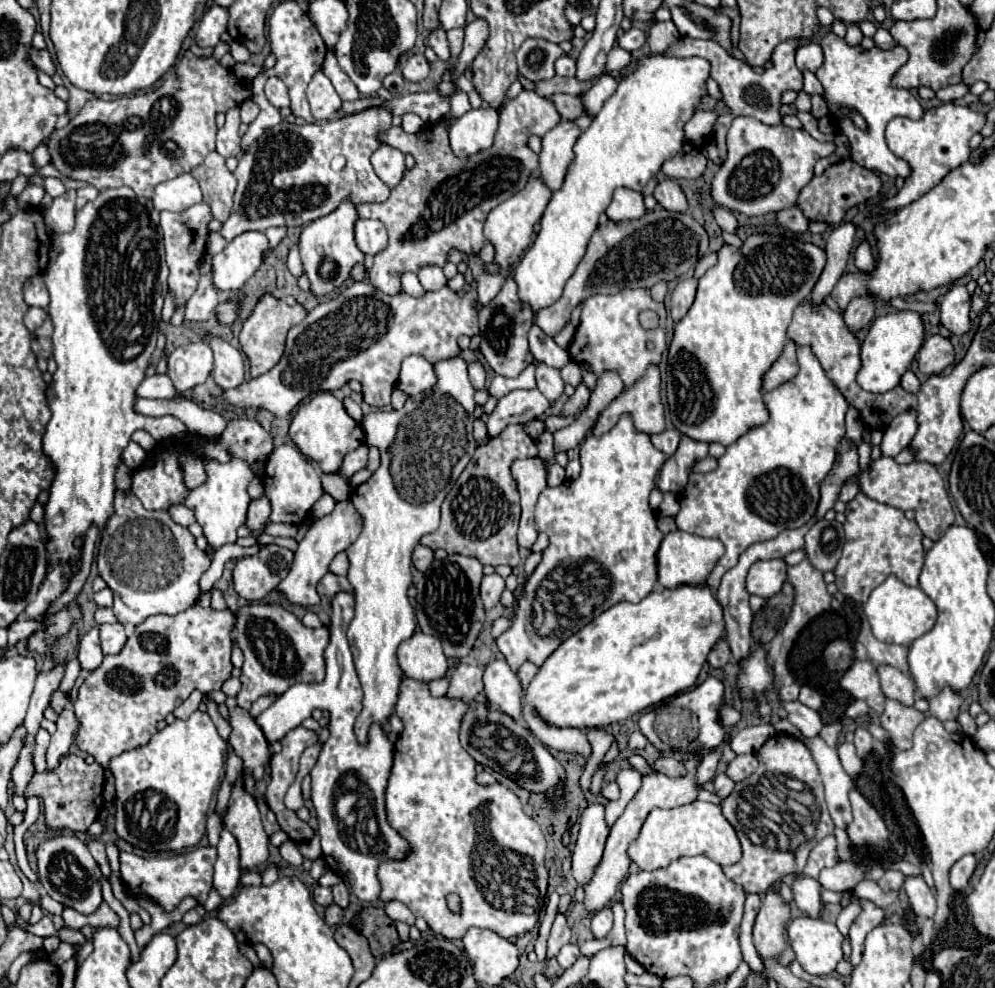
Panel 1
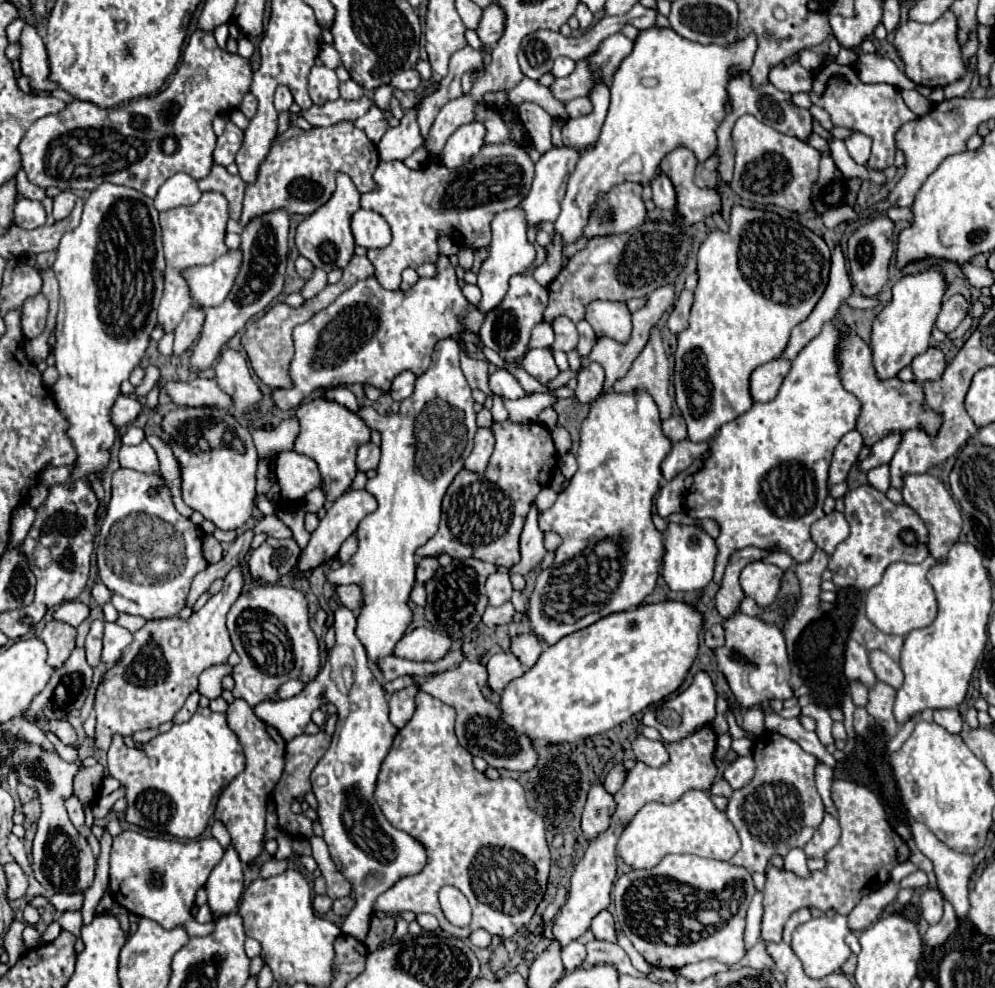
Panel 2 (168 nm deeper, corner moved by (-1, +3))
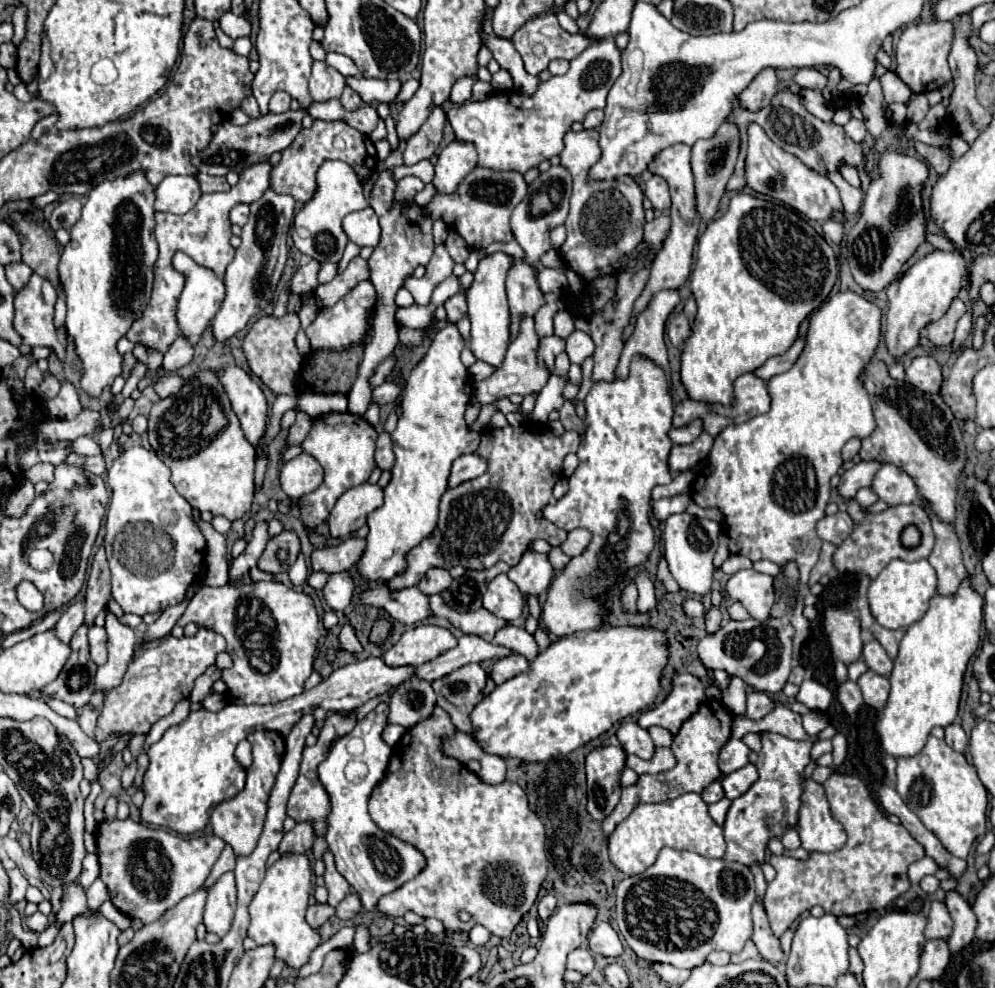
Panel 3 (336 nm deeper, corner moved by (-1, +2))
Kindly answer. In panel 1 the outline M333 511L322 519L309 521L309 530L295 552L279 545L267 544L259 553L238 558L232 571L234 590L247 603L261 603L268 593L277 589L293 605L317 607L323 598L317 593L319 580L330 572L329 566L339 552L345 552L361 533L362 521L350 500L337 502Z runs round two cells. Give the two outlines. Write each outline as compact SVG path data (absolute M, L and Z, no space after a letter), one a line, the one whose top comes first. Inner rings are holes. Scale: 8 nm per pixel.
M350 500L337 502L334 508L322 519L309 521L309 530L294 552L294 560L289 574L277 585L277 591L282 593L285 599L293 605L319 608L320 601L323 601L316 588L319 580L322 580L327 572L330 572L329 566L333 558L339 552L349 549L361 533L362 521Z
M267 544L256 555L238 558L232 571L234 590L247 603L261 603L289 574L293 560L293 551L274 544Z

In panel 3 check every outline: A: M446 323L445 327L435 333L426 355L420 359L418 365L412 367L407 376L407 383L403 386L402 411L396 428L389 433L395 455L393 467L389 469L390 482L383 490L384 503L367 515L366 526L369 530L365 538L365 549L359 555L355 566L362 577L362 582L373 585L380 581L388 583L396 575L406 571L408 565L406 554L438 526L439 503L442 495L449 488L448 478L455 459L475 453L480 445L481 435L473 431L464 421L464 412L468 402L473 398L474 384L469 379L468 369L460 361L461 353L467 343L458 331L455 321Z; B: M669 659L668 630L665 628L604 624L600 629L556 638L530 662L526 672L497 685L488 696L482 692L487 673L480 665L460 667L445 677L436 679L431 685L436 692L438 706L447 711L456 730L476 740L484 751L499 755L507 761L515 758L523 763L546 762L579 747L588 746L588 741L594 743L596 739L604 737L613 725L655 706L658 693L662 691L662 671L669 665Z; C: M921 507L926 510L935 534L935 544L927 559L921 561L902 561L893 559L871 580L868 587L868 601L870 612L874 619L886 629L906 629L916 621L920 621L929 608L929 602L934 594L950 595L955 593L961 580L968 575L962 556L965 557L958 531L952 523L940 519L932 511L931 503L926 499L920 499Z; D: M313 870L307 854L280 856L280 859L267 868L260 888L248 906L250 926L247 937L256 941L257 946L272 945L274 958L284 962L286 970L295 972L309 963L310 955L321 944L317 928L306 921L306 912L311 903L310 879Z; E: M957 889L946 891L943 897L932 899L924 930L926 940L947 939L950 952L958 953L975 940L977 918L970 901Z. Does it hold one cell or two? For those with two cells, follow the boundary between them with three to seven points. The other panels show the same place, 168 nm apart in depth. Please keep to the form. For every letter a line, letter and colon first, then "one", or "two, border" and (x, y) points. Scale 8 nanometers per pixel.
A: one
B: two, border (485, 696), (469, 715), (476, 739)
C: two, border (927, 559), (935, 571), (937, 591)
D: one
E: two, border (942, 898), (952, 922), (948, 938)

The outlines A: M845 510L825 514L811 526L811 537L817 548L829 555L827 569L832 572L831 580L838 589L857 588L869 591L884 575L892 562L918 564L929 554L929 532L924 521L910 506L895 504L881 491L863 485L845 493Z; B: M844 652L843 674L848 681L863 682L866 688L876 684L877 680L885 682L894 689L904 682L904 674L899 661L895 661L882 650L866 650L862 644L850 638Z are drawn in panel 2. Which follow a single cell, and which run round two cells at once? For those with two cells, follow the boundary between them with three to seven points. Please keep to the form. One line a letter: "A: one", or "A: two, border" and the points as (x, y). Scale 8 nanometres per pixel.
A: two, border (843, 512), (848, 525), (848, 535), (830, 555)
B: two, border (869, 651), (867, 653), (869, 667), (877, 679)

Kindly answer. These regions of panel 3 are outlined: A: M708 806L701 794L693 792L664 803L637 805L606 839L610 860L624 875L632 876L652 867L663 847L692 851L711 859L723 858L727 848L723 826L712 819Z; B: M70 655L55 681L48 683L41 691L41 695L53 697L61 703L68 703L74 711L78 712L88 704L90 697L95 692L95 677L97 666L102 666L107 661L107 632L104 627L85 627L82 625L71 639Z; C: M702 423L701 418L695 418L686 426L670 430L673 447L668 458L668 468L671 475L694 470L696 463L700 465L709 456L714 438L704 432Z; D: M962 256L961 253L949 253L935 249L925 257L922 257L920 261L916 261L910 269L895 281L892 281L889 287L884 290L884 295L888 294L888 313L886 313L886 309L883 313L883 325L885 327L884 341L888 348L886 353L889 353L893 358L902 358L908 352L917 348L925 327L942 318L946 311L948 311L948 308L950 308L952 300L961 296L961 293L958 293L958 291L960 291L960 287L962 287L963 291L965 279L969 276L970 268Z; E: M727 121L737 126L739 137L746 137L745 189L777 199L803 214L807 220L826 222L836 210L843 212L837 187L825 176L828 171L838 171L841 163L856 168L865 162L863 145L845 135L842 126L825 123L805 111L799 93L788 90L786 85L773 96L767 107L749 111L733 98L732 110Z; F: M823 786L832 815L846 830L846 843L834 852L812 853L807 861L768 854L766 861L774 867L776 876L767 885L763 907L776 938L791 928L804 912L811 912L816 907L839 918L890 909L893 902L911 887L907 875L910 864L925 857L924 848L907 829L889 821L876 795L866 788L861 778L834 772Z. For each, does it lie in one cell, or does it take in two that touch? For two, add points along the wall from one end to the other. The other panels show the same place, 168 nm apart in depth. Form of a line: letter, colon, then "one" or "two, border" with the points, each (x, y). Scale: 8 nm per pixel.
A: one
B: two, border (89, 627), (86, 634), (88, 650), (90, 658), (96, 666)
C: two, border (703, 432), (691, 442), (673, 444)
D: one
E: two, border (748, 125), (755, 121), (769, 137), (785, 150), (795, 154), (809, 166), (824, 175)
F: one

